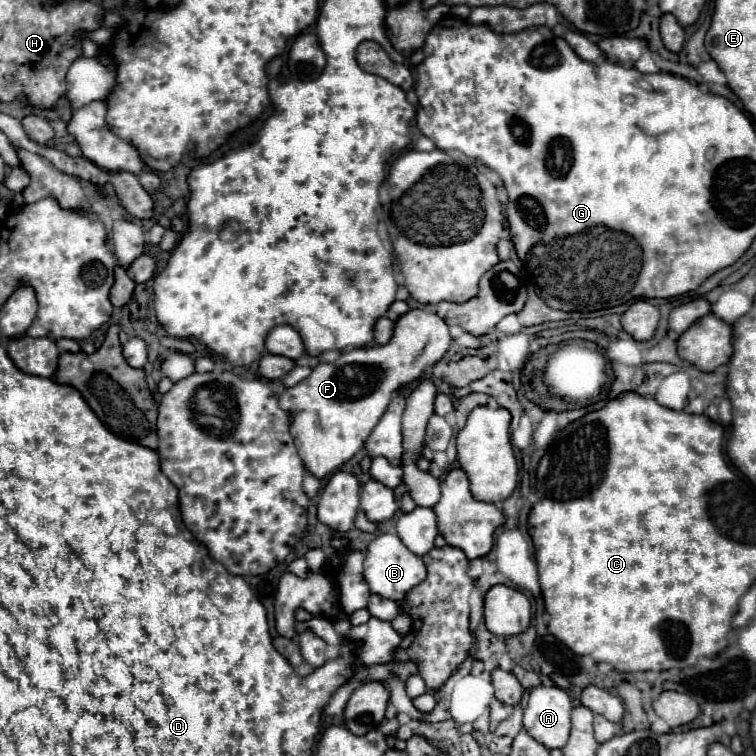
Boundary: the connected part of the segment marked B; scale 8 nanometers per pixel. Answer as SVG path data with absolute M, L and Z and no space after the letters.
M380 534L376 540L370 542L366 548L366 560L364 560L364 580L370 586L372 594L402 602L406 594L418 586L426 578L426 564L422 562L420 556L412 554L398 534Z

